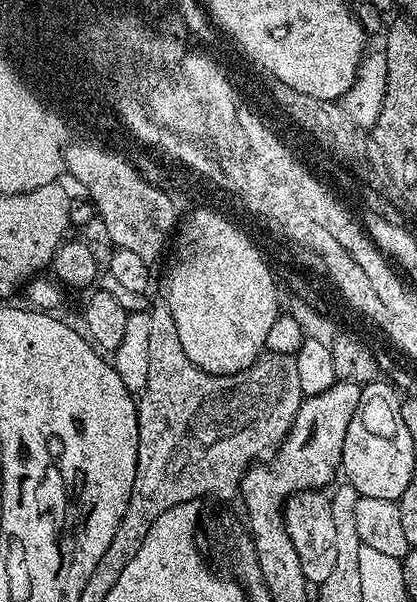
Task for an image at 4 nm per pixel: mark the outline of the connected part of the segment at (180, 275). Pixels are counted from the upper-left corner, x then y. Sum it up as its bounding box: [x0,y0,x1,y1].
[161,205,281,375]

